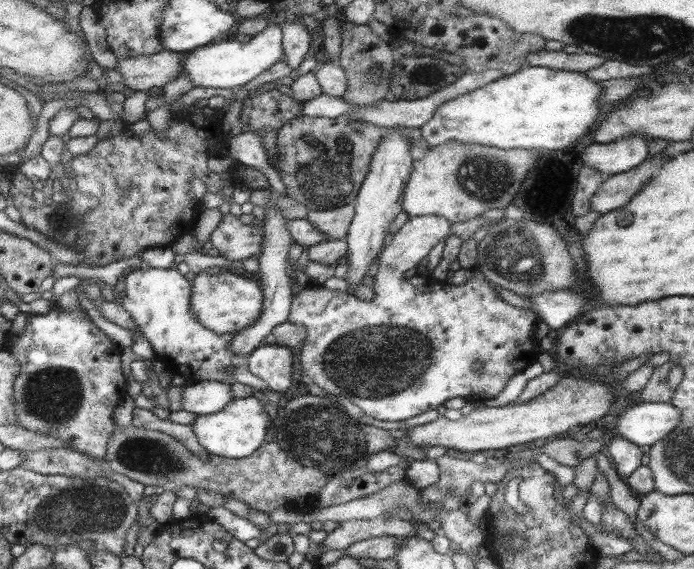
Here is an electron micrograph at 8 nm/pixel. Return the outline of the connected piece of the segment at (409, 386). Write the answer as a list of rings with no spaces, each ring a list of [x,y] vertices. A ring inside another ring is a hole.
[[[440,216],[408,217],[376,258],[377,274],[372,278],[375,295],[369,301],[359,300],[341,290],[329,290],[325,285],[310,284],[295,291],[286,320],[303,326],[307,332],[299,352],[305,380],[333,396],[343,396],[371,418],[405,420],[423,411],[434,410],[456,396],[473,402],[493,398],[505,388],[513,374],[537,361],[540,351],[538,343],[531,340],[531,334],[535,338],[538,317],[529,309],[505,303],[475,265],[469,269],[473,276],[462,285],[445,280],[427,284],[426,276],[403,278],[403,274],[417,266],[439,240],[448,236],[449,227],[448,219]],[[475,361],[481,363],[481,372],[473,372]]]

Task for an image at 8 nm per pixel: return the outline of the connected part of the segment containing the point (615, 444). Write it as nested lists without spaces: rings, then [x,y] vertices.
[[[613,435],[606,444],[609,461],[621,478],[630,476],[639,466],[642,453],[633,442]]]

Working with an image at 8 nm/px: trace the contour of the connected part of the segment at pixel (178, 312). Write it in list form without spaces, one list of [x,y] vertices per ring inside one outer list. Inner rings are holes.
[[[140,268],[125,277],[123,310],[131,316],[135,326],[151,344],[155,354],[155,362],[159,367],[167,368],[170,374],[176,377],[176,382],[187,383],[199,381],[217,381],[228,385],[233,384],[235,380],[228,372],[229,367],[239,367],[246,362],[246,356],[233,354],[229,350],[229,341],[237,332],[231,334],[213,334],[211,330],[203,328],[199,322],[189,312],[189,299],[191,299],[191,281],[181,276],[179,272],[171,269]]]

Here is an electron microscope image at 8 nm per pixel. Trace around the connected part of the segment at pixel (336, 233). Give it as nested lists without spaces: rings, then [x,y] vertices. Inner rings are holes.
[[[349,204],[346,206],[336,207],[329,210],[310,210],[307,211],[307,220],[309,224],[321,232],[328,240],[344,239],[349,223],[354,215],[354,206]]]

